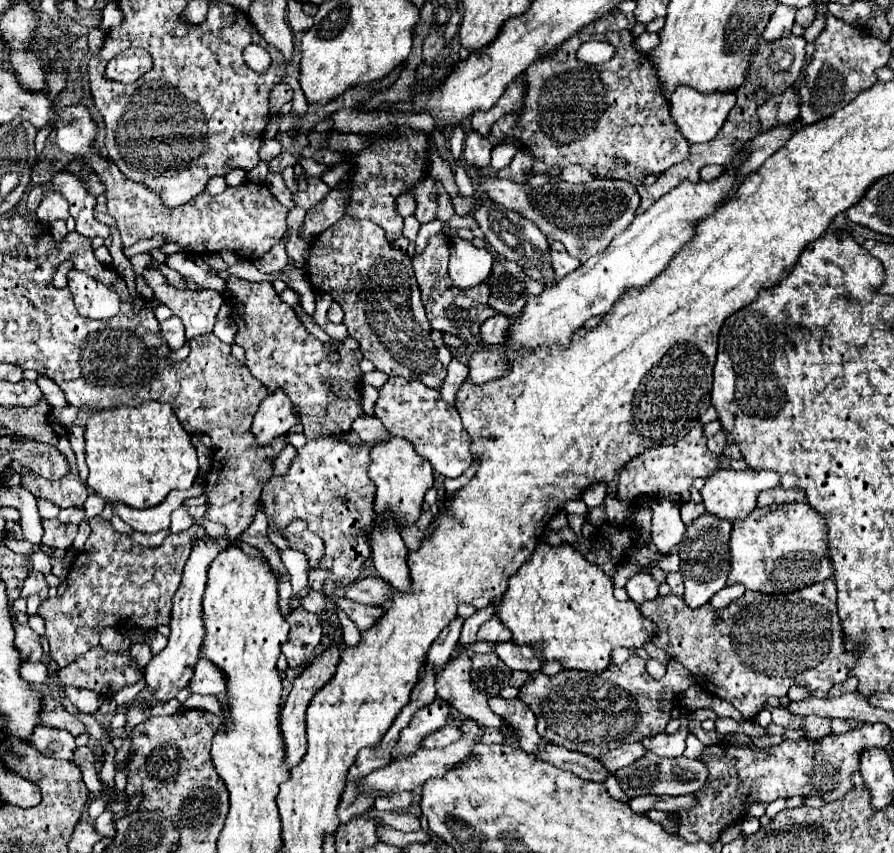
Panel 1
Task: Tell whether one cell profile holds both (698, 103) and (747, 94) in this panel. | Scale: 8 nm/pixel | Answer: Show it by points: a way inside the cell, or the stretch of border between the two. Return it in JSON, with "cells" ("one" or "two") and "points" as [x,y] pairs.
{"cells":"two","points":[[690,146],[709,142],[716,137],[720,128],[726,123],[730,110],[735,106],[735,93]]}

